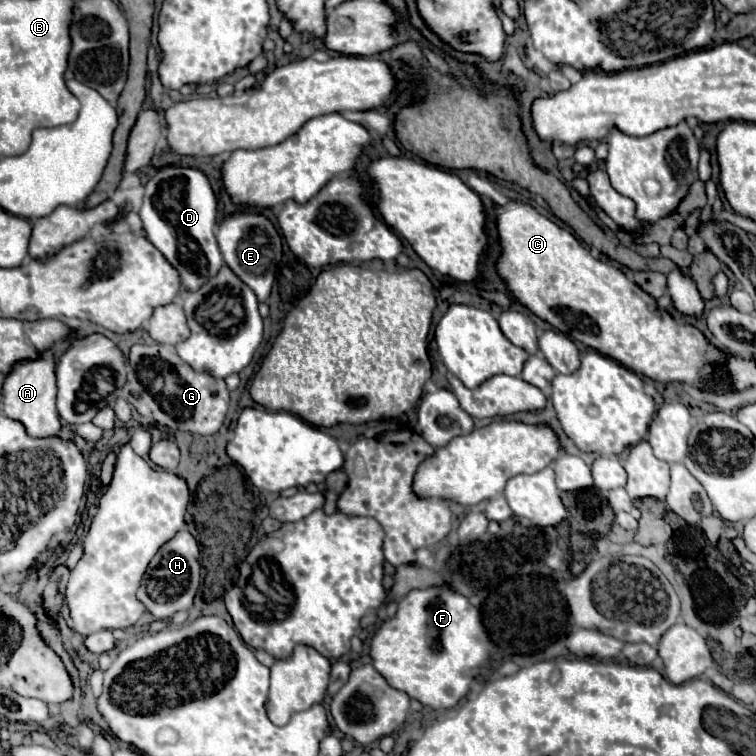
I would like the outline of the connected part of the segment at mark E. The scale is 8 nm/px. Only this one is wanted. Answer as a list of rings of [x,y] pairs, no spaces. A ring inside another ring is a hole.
[[[247,210],[233,214],[231,218],[225,218],[217,228],[217,244],[223,254],[223,262],[245,282],[255,294],[259,302],[267,302],[271,294],[271,286],[275,280],[277,262],[281,260],[281,248],[283,240],[275,226],[261,214]]]

